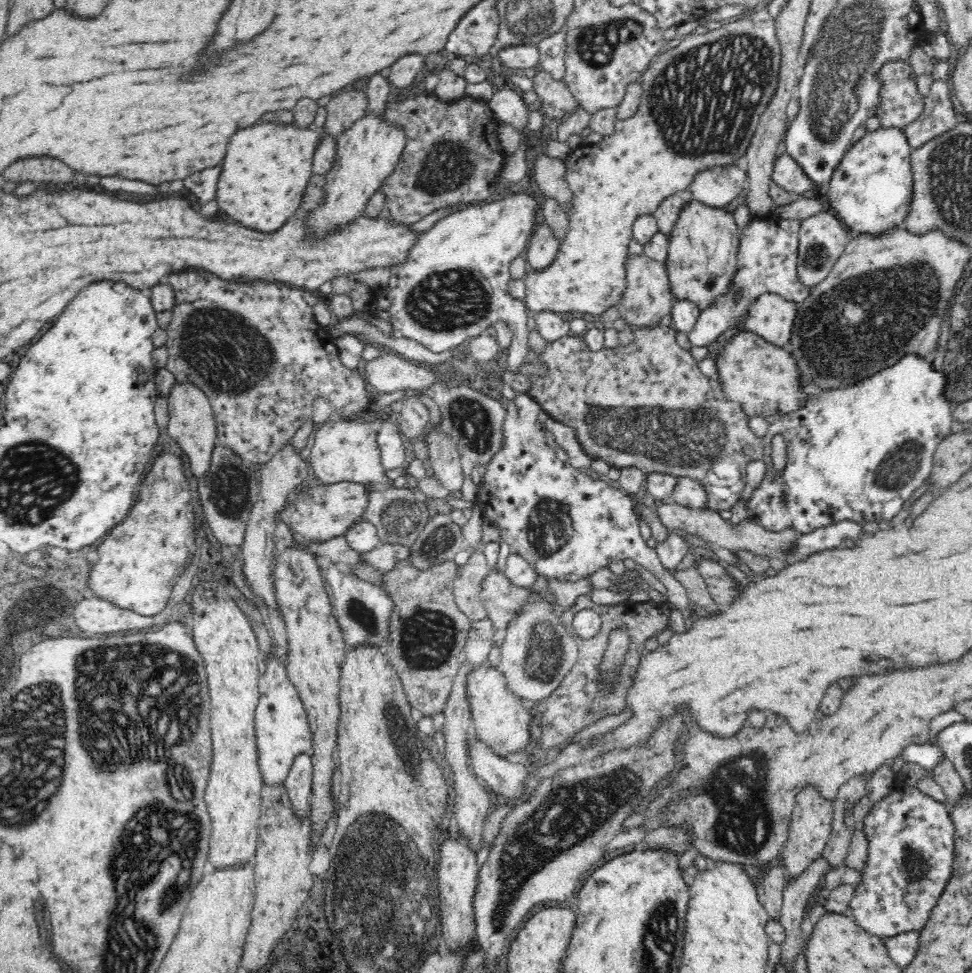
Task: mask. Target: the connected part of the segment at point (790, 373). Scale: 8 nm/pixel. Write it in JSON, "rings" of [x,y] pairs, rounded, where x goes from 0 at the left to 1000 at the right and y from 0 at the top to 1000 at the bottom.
{"rings":[[[763,339],[755,344],[741,358],[737,376],[745,406],[761,414],[771,429],[790,430],[800,423],[807,427],[827,419],[831,406],[825,402],[827,396],[823,395],[824,382],[817,366],[809,358],[791,353],[775,341]]]}

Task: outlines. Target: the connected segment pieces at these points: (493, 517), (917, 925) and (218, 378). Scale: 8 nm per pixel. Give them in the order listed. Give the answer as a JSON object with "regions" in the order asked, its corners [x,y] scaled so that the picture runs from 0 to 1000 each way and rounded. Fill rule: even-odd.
{"regions":[[[[531,403],[531,408],[519,412],[519,415],[519,456],[516,462],[510,465],[500,478],[500,486],[492,498],[490,515],[497,533],[514,542],[515,553],[525,562],[525,567],[537,571],[553,590],[582,598],[604,594],[615,585],[629,582],[631,577],[650,575],[666,584],[687,604],[690,621],[707,623],[710,619],[706,605],[679,579],[674,564],[667,562],[658,550],[651,510],[644,508],[635,498],[626,498],[619,492],[611,493],[596,485],[585,473],[578,475],[573,472],[570,462],[562,455],[561,442],[553,432],[557,417],[547,412],[544,404]]],[[[934,807],[918,813],[901,824],[889,841],[889,857],[893,862],[893,884],[887,896],[886,906],[881,910],[880,920],[873,933],[877,946],[895,960],[912,964],[929,958],[947,957],[955,948],[959,933],[971,917],[977,900],[981,899],[981,846],[975,826],[965,824]]],[[[189,277],[189,280],[177,280],[173,283],[171,290],[177,294],[179,303],[181,303],[181,312],[176,318],[176,332],[171,336],[172,350],[170,351],[174,367],[170,378],[179,384],[181,393],[188,394],[195,392],[202,398],[208,400],[214,408],[221,425],[223,438],[223,454],[239,461],[247,471],[269,479],[275,476],[297,452],[302,445],[315,432],[321,428],[321,413],[324,409],[330,408],[342,413],[345,421],[344,430],[352,430],[357,433],[365,432],[366,424],[373,420],[381,419],[383,410],[380,407],[380,397],[372,380],[362,380],[349,369],[348,358],[346,358],[344,347],[337,343],[334,336],[323,329],[321,317],[325,314],[327,303],[315,297],[302,294],[294,294],[289,290],[271,290],[270,288],[259,288],[259,290],[250,290],[250,288],[228,288],[223,284],[210,277]]]]}

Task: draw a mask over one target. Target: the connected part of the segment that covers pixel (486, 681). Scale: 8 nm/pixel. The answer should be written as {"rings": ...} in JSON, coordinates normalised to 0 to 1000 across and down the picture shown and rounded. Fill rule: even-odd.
{"rings":[[[490,683],[481,693],[479,712],[486,731],[488,752],[491,758],[501,765],[510,777],[537,773],[545,765],[545,739],[547,726],[529,713],[522,704],[520,695],[505,683],[502,687]]]}

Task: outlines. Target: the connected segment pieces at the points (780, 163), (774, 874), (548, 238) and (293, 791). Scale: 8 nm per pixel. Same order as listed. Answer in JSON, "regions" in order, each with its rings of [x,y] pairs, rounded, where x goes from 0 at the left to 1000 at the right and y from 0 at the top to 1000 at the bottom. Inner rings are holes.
{"regions":[[[[811,157],[799,162],[794,182],[795,187],[814,198],[825,199],[829,195],[837,195],[836,187],[832,181]]],[[[801,886],[800,890],[790,894],[784,901],[783,910],[786,919],[782,921],[781,926],[786,929],[791,946],[802,943],[806,915],[810,908],[809,896],[811,896],[809,891]]],[[[561,228],[551,231],[538,262],[543,275],[548,277],[564,275],[572,265],[576,251],[577,247],[570,243],[570,237]]],[[[320,774],[306,775],[298,786],[292,809],[298,817],[300,831],[310,842],[318,835],[321,819],[321,778]]]]}

